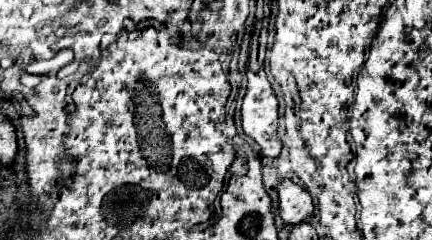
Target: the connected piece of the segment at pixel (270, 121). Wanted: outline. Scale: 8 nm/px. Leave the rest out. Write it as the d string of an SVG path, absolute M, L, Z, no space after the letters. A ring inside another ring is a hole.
M248 65L246 67L248 90L242 102L242 128L256 140L264 156L276 158L282 148L276 136L278 100L264 74L263 65L260 66L260 72L250 72Z

